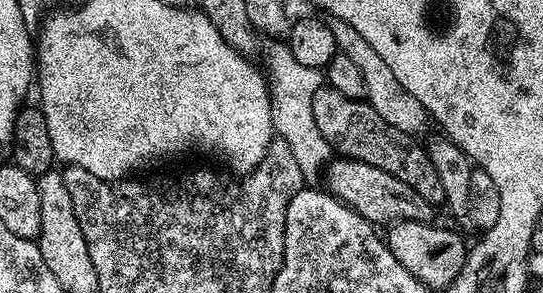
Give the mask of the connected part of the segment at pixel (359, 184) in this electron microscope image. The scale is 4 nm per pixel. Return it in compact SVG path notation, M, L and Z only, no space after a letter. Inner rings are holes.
M335 157L330 160L325 170L325 187L336 199L340 199L346 207L351 207L362 219L372 225L390 225L401 219L414 223L426 223L432 218L433 205L421 197L405 181L397 181L397 177L385 173L385 169L376 169L373 165L365 165L365 161L353 161Z

